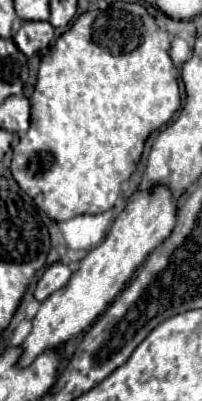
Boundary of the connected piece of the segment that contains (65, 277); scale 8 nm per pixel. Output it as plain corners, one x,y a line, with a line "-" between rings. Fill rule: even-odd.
54,262
50,268
46,268
46,272
42,274
42,278
38,280
38,286
34,290
34,298
38,302
46,300
54,290
62,288
70,280
70,276
72,276
70,266
66,266
62,262

